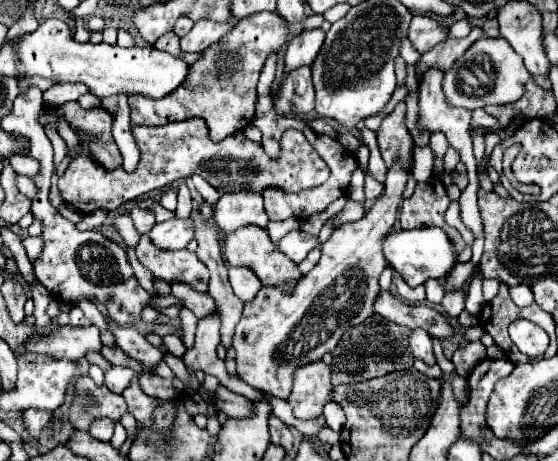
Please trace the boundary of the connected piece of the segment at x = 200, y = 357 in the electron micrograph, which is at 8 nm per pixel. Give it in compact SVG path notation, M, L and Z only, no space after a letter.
M217 313L199 319L195 345L185 351L183 363L195 373L195 371L215 371L215 377L229 377L225 367L221 367L221 359L215 353L215 347L219 345L219 319Z

